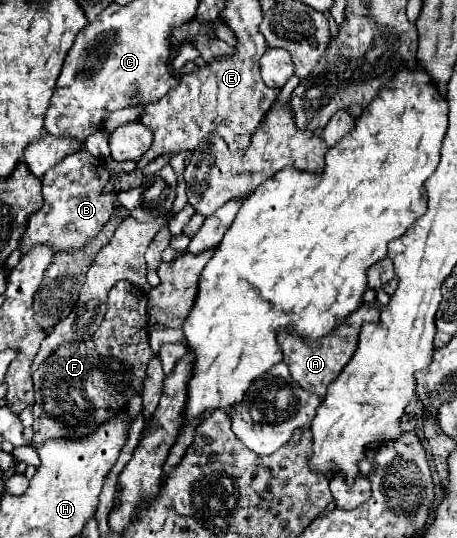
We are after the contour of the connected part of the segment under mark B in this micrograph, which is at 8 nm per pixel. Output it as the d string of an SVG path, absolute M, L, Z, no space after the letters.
M81 149L65 157L57 165L53 165L41 177L41 181L43 181L45 203L41 209L37 209L37 213L29 217L25 235L19 241L23 253L27 253L37 243L53 245L57 251L79 249L91 237L95 237L101 231L101 227L109 221L115 203L115 193L105 191L109 173L105 169L105 161L93 157L87 149Z

